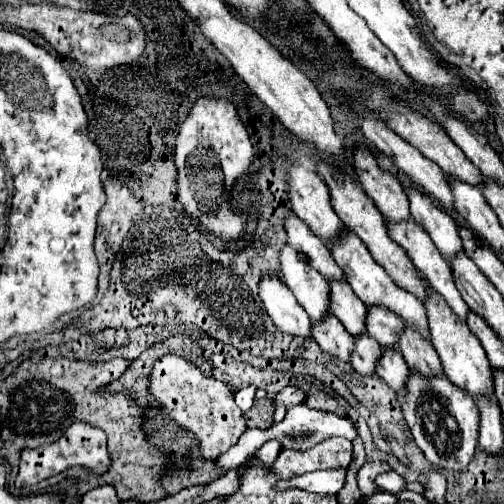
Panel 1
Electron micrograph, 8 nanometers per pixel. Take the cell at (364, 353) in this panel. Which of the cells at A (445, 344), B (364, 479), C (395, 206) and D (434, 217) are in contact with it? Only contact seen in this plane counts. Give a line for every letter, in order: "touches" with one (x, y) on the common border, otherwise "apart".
A: apart
B: apart
C: apart
D: apart

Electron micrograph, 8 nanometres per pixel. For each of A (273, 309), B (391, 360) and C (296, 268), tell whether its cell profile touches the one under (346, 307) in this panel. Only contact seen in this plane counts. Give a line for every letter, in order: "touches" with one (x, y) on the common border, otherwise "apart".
A: apart
B: apart
C: touches (328, 296)

